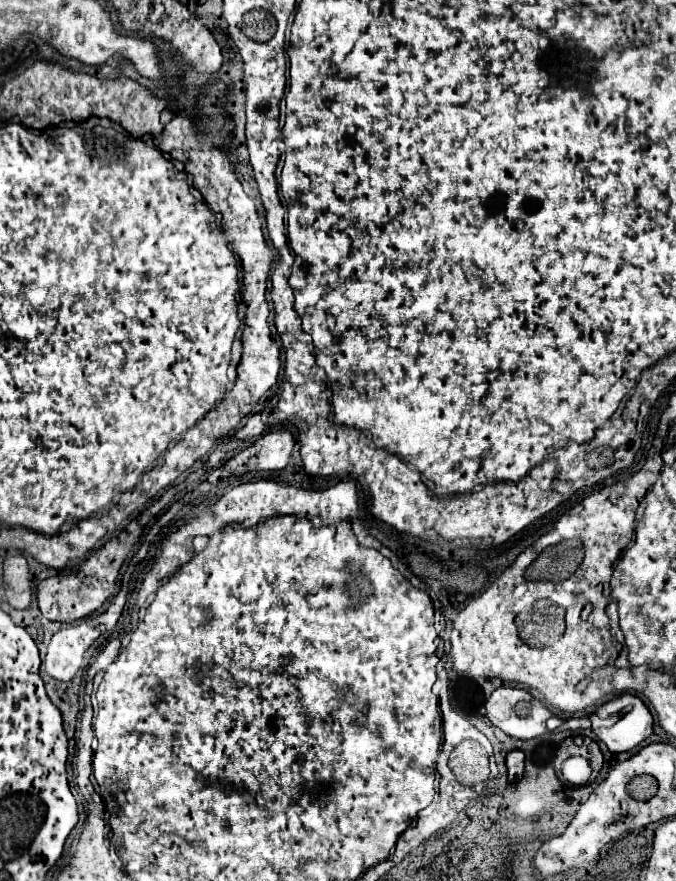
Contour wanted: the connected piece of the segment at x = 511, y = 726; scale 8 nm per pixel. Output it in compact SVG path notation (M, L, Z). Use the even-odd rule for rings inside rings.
M502 686L494 690L488 698L486 716L496 728L506 732L508 736L530 740L548 732L546 718L552 716L552 712L542 706L540 700L532 698L530 692L522 688ZM520 706L526 706L526 710L530 712L524 714L526 710L520 710Z

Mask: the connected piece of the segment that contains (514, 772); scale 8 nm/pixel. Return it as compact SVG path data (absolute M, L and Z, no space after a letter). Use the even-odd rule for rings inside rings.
M514 750L506 756L506 768L508 768L508 778L512 782L518 782L524 772L524 752Z

